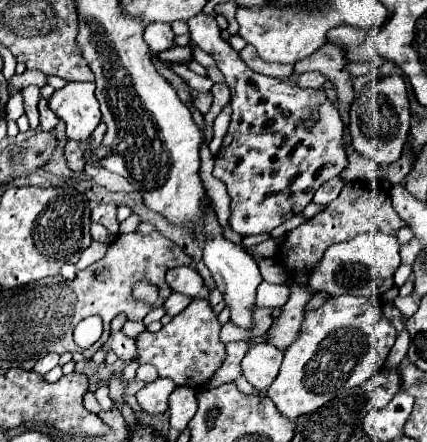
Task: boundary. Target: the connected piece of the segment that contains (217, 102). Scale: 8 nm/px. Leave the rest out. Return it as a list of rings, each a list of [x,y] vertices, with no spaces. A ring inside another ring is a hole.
[[[214,83],[214,85],[212,85],[212,95],[214,95],[212,107],[210,107],[210,111],[204,115],[203,137],[208,143],[213,137],[212,125],[214,120],[220,111],[230,103],[230,91],[228,91],[228,85],[226,85],[226,83]]]

